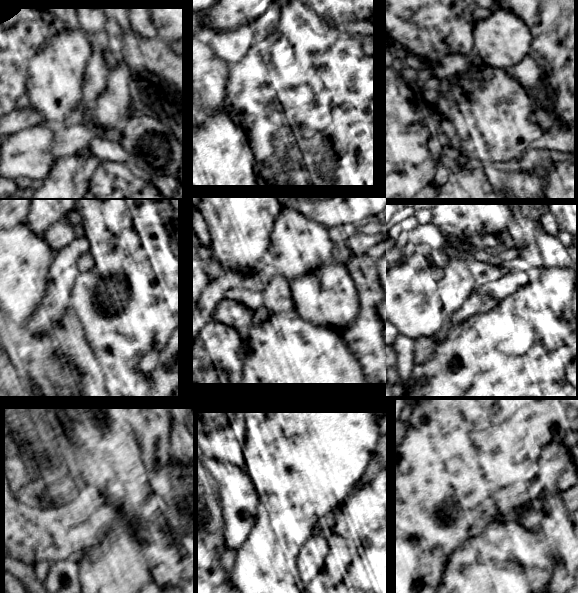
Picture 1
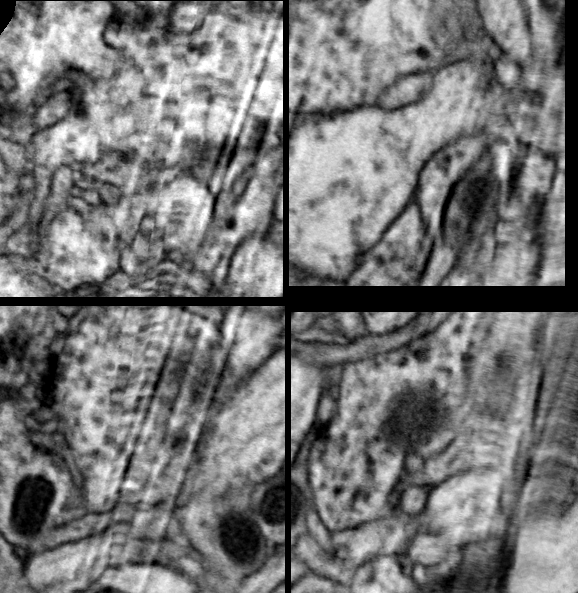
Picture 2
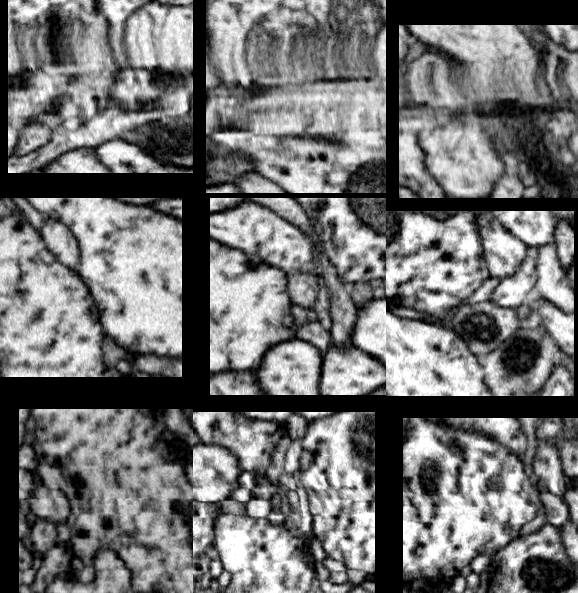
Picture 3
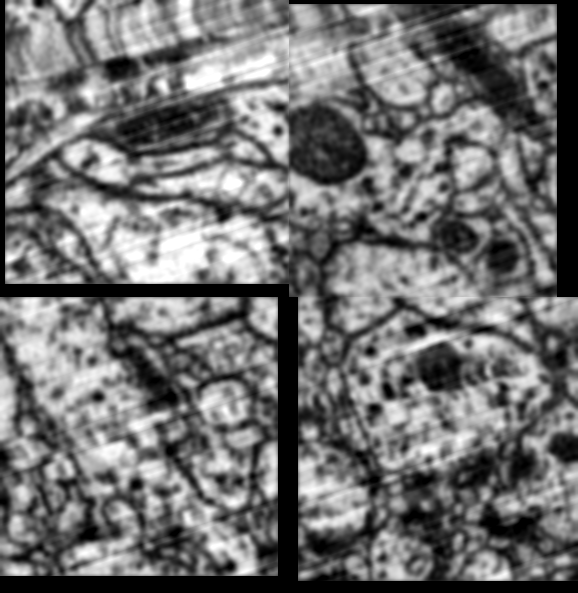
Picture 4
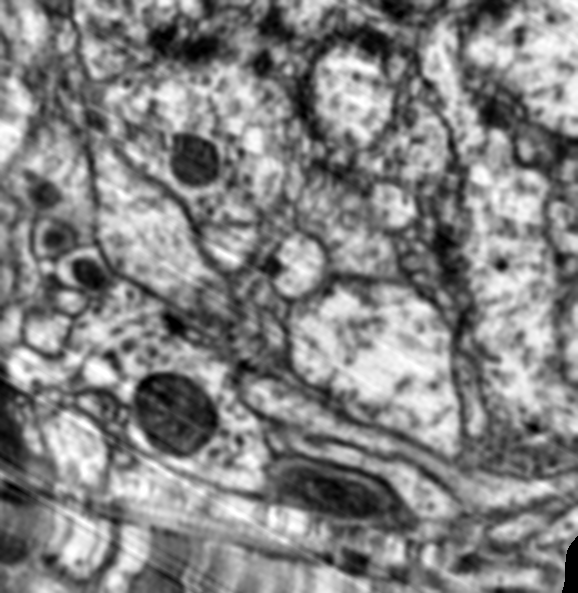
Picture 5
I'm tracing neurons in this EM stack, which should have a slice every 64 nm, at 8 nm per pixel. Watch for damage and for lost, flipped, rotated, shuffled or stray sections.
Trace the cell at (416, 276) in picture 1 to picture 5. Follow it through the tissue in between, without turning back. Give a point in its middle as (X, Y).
(393, 207)

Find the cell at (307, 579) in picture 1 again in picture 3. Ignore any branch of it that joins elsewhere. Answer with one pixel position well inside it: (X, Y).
(59, 242)

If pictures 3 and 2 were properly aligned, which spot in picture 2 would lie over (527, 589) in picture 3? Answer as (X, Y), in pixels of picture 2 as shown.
(23, 481)

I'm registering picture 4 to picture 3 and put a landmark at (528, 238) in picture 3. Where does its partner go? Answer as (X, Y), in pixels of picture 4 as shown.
(488, 141)

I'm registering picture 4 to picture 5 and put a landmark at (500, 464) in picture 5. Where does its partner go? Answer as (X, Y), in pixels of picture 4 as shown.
(32, 219)

